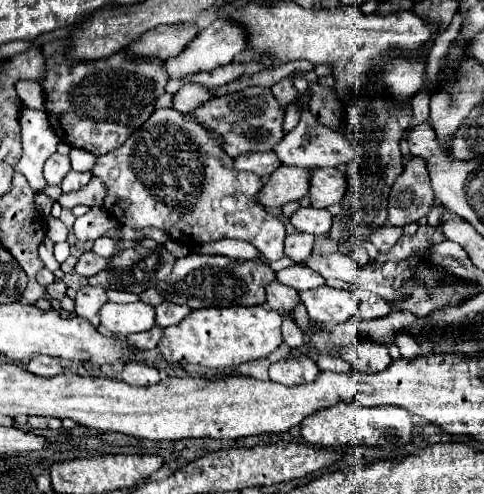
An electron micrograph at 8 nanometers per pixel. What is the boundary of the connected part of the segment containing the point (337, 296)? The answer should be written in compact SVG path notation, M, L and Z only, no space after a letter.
M329 286L299 292L299 298L307 306L309 318L321 324L341 324L355 316L359 308L359 298L353 292Z

